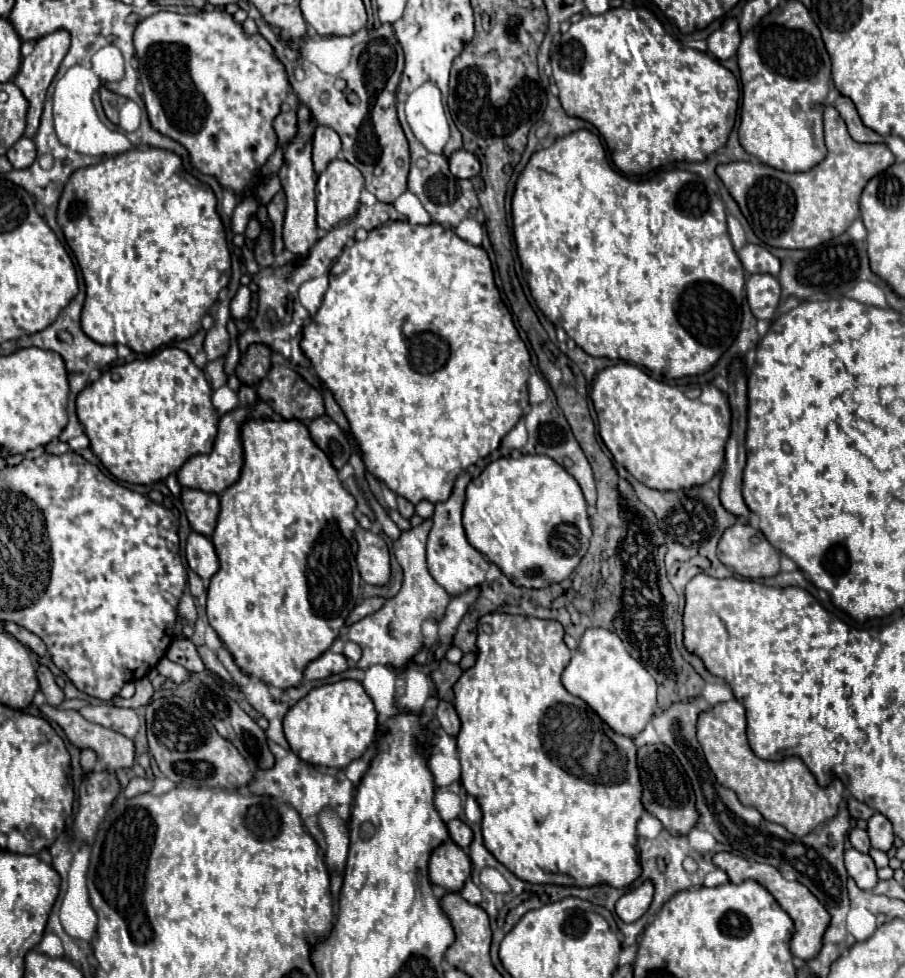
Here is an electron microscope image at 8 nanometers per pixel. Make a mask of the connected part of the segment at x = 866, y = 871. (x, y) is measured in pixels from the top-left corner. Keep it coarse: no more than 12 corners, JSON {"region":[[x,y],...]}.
{"region":[[844,853],[846,871],[860,889],[874,889],[878,869],[870,855]]}

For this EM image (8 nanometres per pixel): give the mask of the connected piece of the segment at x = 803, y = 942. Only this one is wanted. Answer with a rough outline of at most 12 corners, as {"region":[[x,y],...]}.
{"region":[[732,853],[714,865],[732,883],[752,879],[794,921],[790,951],[818,955],[830,915],[798,881]]}

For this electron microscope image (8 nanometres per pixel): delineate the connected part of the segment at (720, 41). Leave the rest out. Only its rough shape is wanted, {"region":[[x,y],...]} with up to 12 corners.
{"region":[[726,19],[708,37],[708,51],[724,61],[736,55],[738,21]]}

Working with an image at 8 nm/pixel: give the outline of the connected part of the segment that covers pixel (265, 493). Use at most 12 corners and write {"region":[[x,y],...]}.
{"region":[[248,419],[206,615],[274,687],[360,595],[356,499],[300,419]]}

